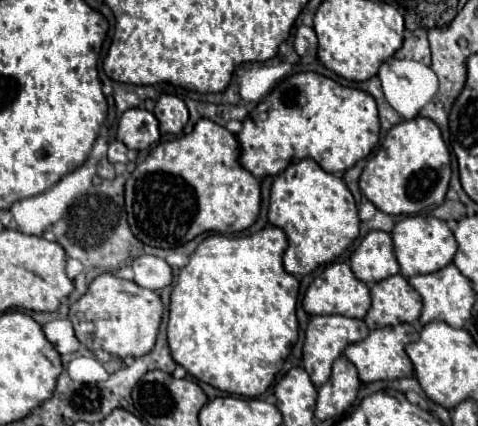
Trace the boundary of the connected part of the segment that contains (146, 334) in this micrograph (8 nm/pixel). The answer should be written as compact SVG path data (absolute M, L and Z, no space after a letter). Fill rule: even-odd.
M111 273L95 277L87 293L81 299L77 299L69 309L69 319L73 321L77 339L89 351L105 349L119 359L141 357L153 349L161 315L163 305L155 291L143 289L133 281L119 279Z

